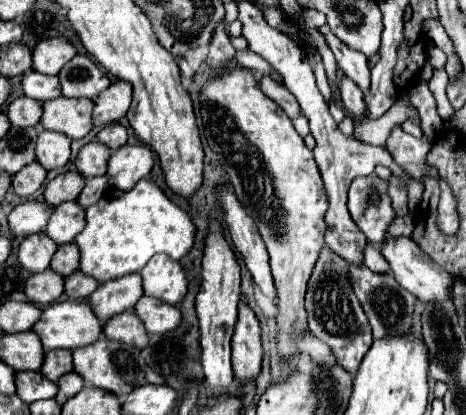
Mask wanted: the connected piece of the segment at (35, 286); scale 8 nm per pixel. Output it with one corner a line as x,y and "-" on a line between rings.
53,270
31,274
25,282
25,296
35,306
53,304
63,294
63,276
57,276

